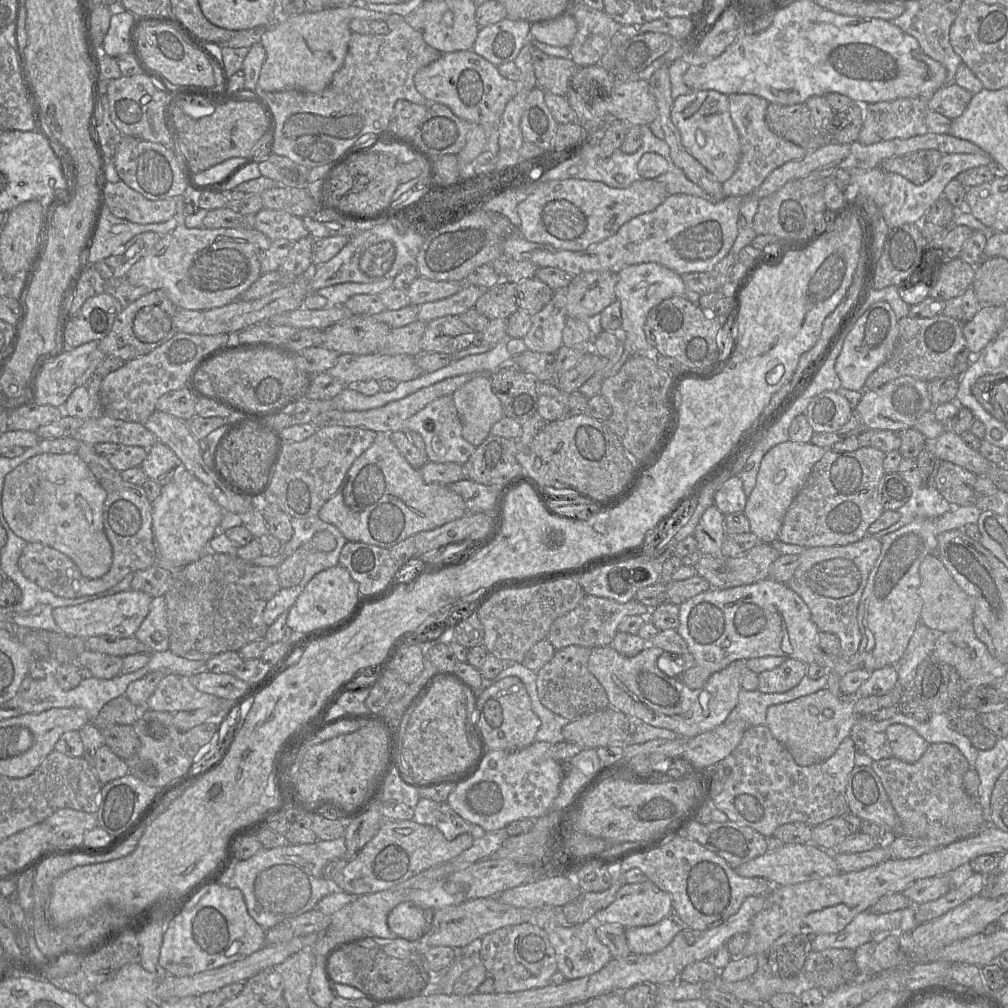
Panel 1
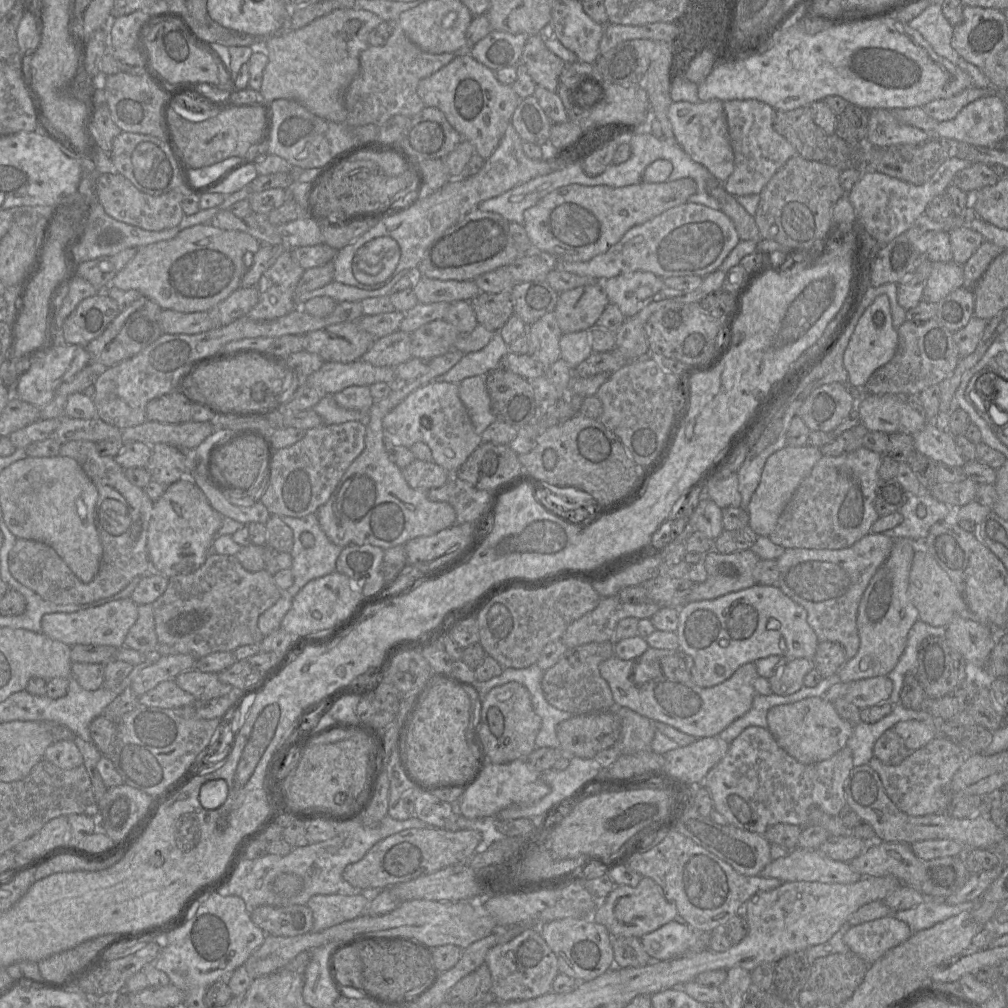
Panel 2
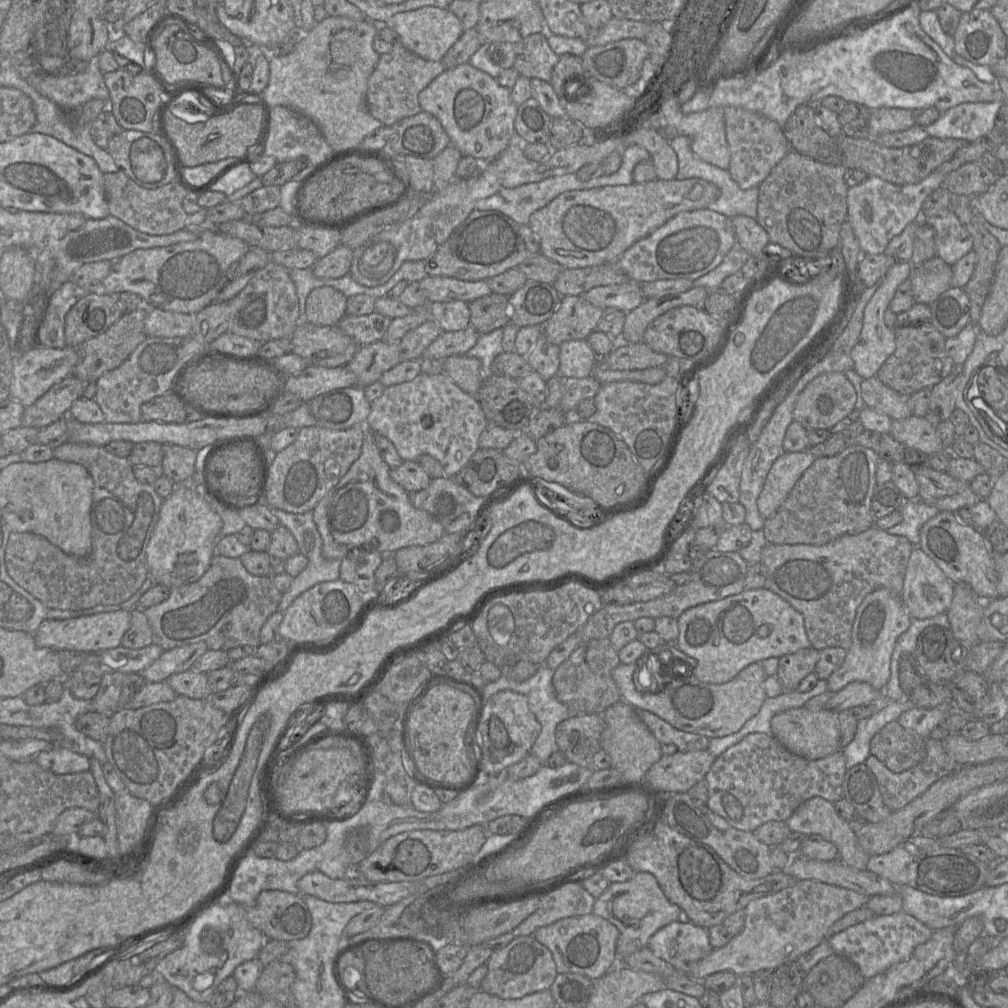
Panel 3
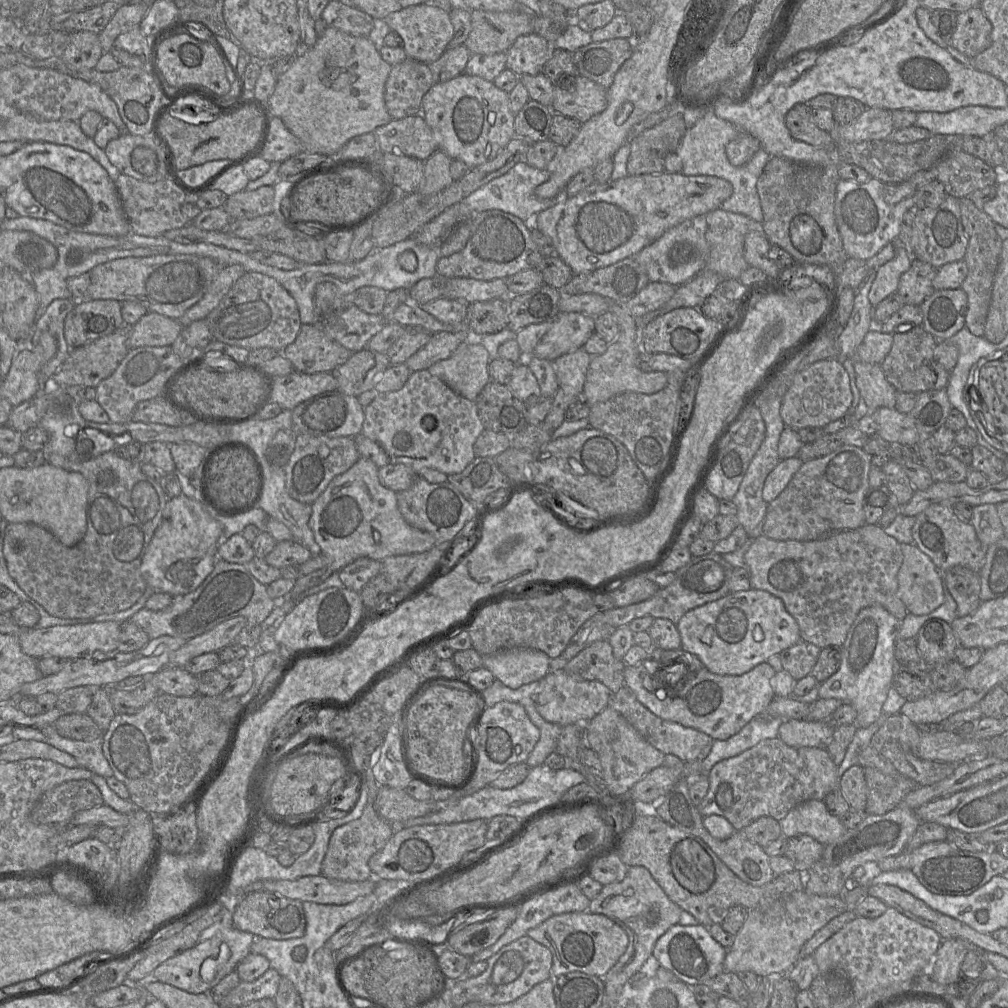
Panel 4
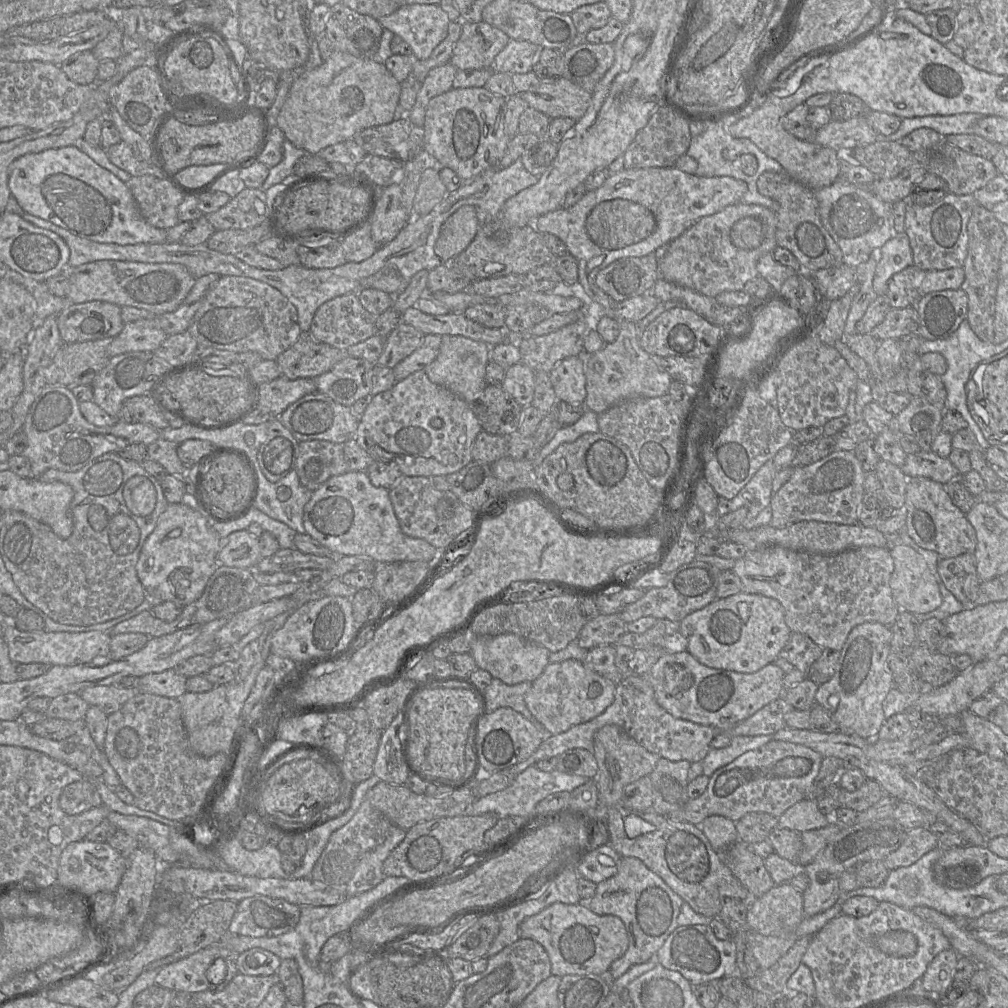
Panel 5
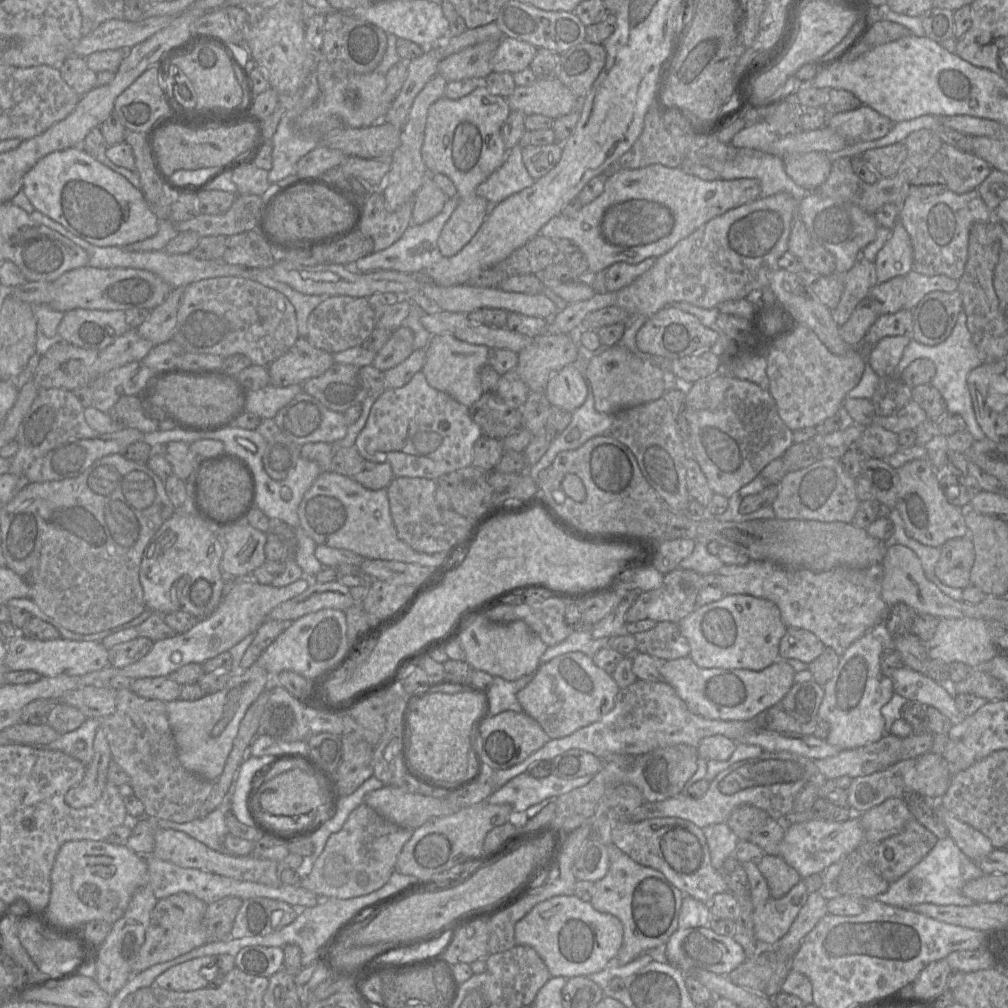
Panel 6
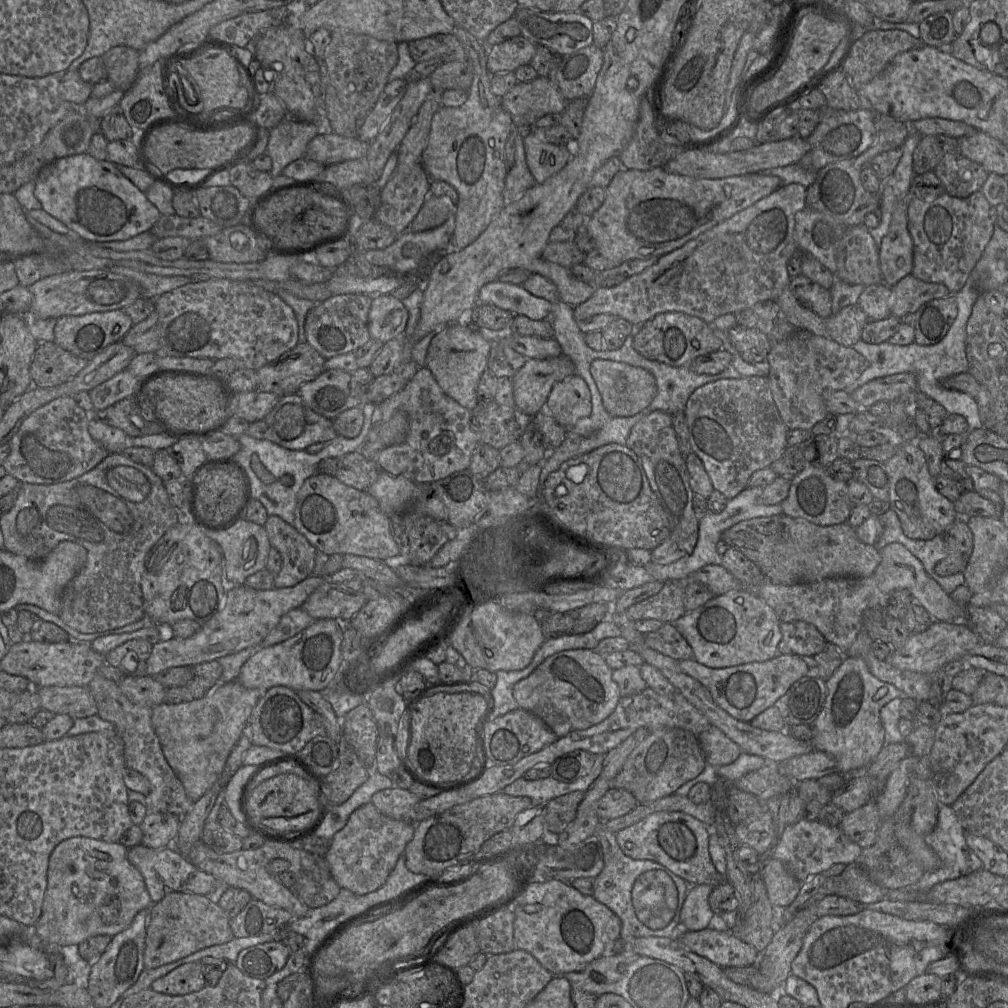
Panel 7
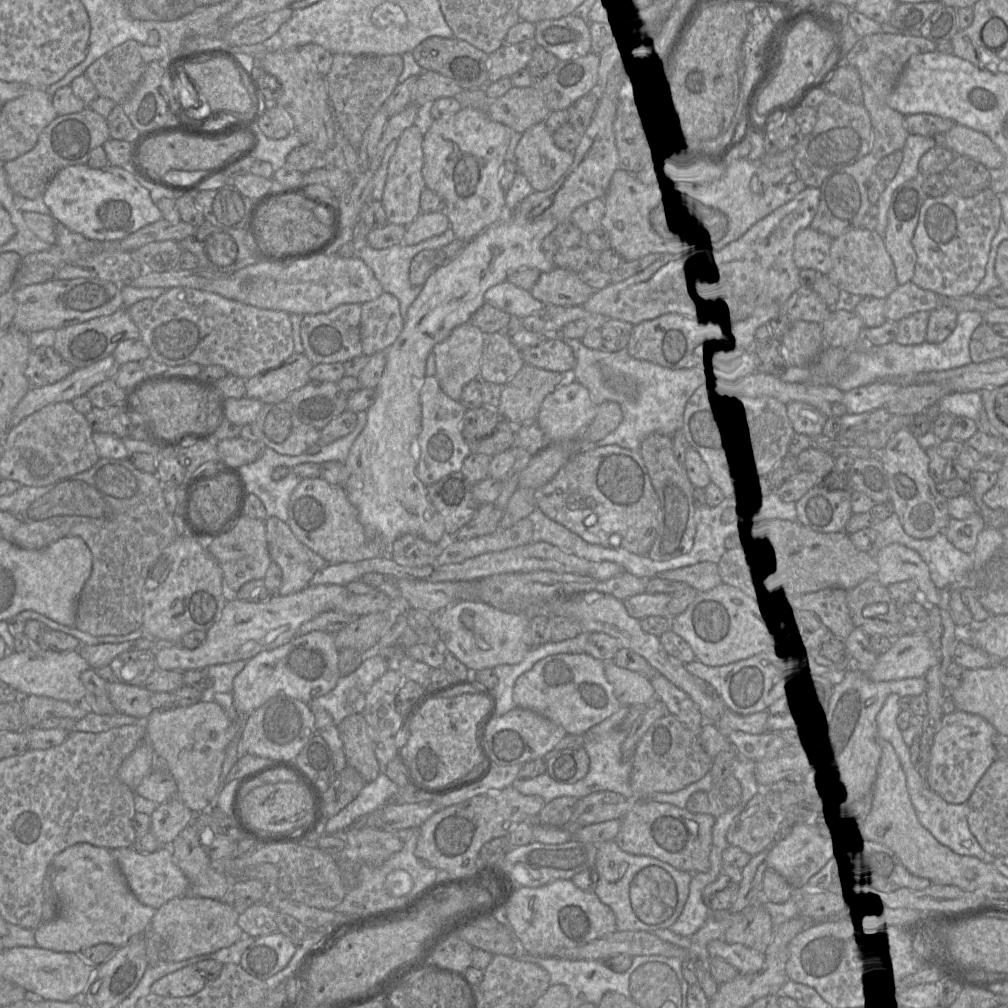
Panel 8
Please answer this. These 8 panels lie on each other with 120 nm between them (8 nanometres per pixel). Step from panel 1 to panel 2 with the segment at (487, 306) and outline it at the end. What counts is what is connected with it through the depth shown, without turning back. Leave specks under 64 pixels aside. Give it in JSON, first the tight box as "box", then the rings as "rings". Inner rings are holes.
{"box":[471,290,514,332],"rings":[[[511,290],[500,293],[481,292],[471,300],[479,324],[498,332],[514,314]]]}

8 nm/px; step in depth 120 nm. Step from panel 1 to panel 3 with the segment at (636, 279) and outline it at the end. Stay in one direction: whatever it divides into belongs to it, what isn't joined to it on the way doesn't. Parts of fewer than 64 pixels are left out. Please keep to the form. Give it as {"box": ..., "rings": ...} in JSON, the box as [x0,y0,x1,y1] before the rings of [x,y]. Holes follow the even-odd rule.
{"box":[582,281,645,313],"rings":[[[635,281],[594,287],[582,295],[595,306],[603,309],[614,307],[625,313],[632,311],[645,301],[642,284]]]}

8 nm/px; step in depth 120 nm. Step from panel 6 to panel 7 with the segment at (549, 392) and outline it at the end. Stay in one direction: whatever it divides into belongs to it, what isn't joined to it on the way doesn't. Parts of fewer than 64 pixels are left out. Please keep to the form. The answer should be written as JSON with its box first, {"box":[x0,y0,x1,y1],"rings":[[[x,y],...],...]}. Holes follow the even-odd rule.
{"box":[545,374,591,428],"rings":[[[574,374],[556,383],[546,402],[545,410],[565,428],[591,414],[591,393],[583,378]]]}

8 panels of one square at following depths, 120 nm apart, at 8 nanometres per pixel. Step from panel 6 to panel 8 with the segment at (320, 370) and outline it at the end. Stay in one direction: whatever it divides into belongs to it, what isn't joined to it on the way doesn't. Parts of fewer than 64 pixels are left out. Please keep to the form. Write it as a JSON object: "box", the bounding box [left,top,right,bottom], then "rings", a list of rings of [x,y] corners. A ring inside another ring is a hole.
{"box":[246,353,314,404],"rings":[[[294,353],[282,363],[246,380],[246,396],[264,404],[286,401],[289,395],[308,384],[314,364],[305,353]]]}

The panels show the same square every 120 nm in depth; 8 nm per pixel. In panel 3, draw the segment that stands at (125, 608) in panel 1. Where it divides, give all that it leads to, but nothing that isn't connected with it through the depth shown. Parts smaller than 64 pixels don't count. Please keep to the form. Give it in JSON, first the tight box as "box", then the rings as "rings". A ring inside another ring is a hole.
{"box":[34,610,130,653],"rings":[[[117,610],[93,615],[80,616],[67,619],[46,619],[34,634],[35,643],[41,648],[55,651],[80,651],[96,653],[121,646],[124,633],[130,627],[130,611]]]}

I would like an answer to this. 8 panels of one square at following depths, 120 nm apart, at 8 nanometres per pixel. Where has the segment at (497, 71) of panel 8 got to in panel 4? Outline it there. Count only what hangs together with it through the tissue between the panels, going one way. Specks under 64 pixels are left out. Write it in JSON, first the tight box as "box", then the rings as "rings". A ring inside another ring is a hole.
{"box":[506,32,553,77],"rings":[[[534,32],[521,35],[506,51],[506,68],[519,77],[542,73],[553,48],[545,38]]]}

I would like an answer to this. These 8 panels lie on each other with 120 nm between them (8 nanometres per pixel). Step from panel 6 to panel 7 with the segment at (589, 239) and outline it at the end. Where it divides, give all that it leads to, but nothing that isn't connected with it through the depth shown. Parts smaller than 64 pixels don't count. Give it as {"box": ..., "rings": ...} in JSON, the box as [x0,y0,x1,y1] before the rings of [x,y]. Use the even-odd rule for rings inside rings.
{"box":[585,167,781,266],"rings":[[[664,167],[645,171],[623,168],[606,187],[606,197],[602,205],[586,219],[585,229],[594,241],[594,250],[604,256],[611,266],[635,259],[648,260],[682,247],[686,242],[748,208],[781,186],[778,177],[759,173],[705,179],[670,173]]]}

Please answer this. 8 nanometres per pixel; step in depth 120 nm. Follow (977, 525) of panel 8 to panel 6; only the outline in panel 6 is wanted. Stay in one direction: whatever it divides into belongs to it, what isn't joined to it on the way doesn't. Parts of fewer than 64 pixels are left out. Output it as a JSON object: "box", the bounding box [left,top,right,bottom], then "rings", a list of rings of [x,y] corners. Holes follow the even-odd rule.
{"box":[934,535,975,589],"rings":[[[969,535],[948,540],[940,548],[941,555],[934,569],[940,582],[960,589],[971,585],[970,572],[974,564],[975,552]]]}

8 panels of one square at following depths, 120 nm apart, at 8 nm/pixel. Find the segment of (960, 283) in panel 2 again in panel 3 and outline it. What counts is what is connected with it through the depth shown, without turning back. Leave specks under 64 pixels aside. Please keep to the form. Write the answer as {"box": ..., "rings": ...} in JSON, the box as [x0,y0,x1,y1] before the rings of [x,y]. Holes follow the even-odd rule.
{"box":[910,256,952,305],"rings":[[[935,256],[918,266],[910,275],[914,303],[930,305],[951,287],[952,266]]]}

